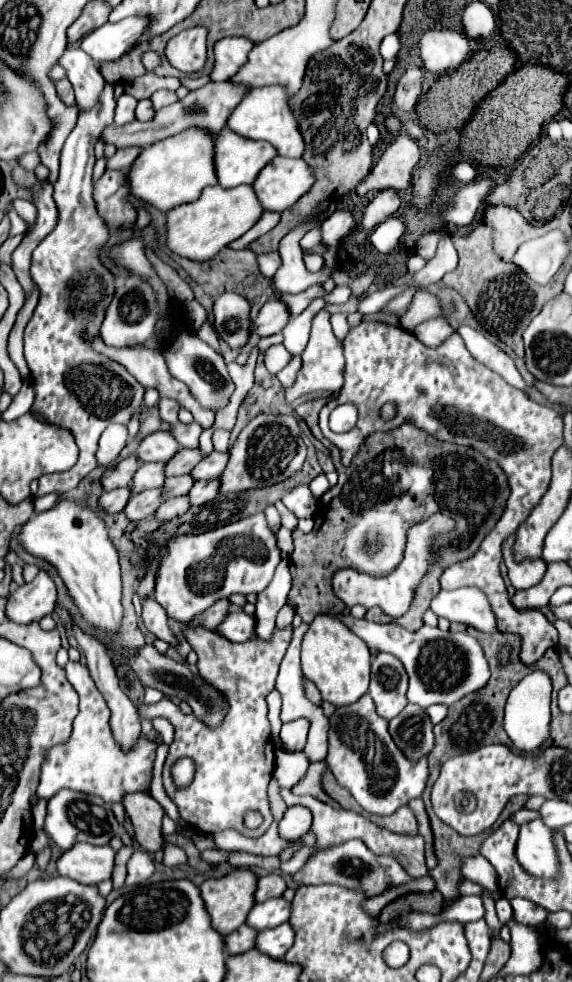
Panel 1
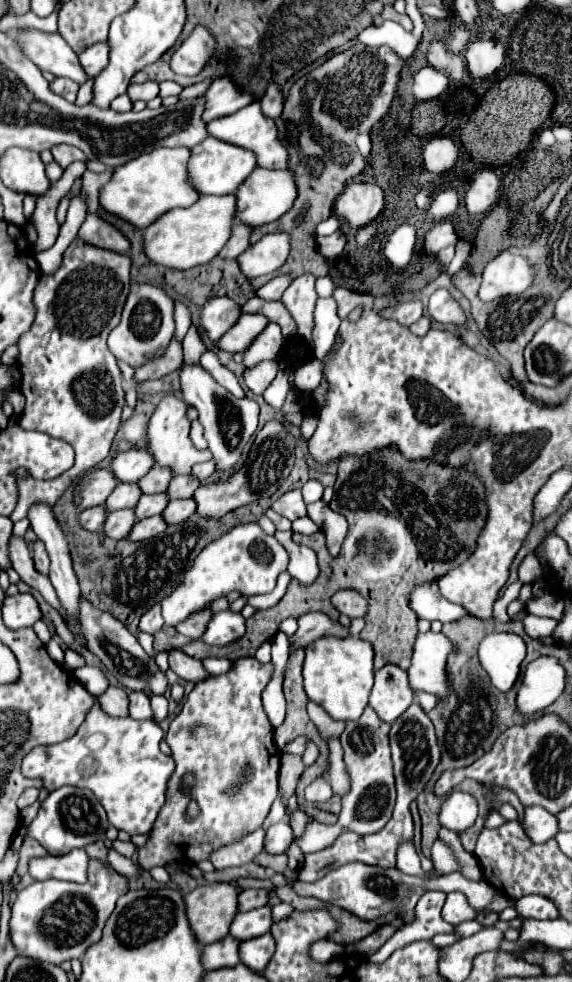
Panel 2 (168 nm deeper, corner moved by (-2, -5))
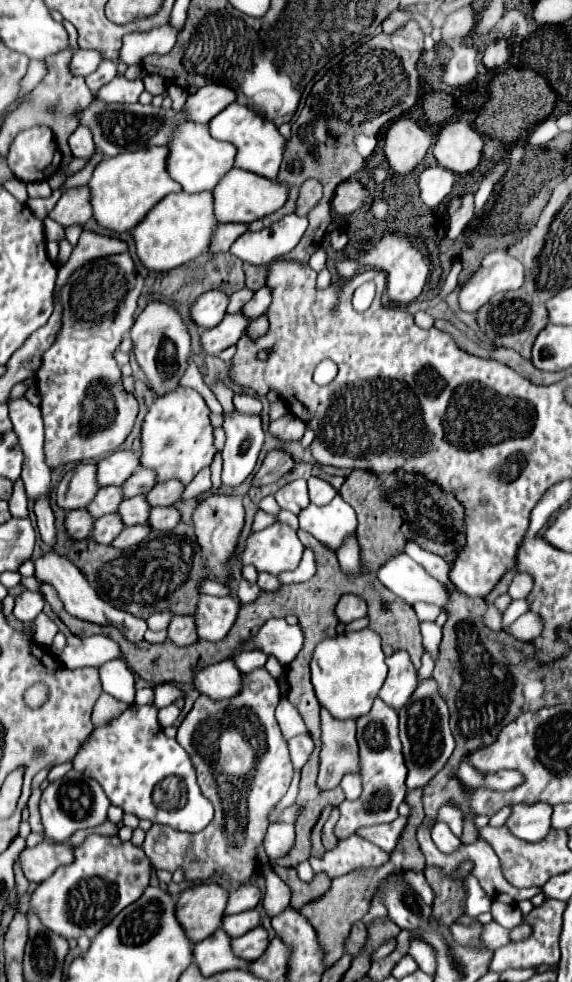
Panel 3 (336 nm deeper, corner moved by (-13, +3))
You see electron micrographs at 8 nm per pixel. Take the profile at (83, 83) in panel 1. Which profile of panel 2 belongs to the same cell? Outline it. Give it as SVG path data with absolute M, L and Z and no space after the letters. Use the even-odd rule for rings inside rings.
M18 30L16 42L20 44L26 58L30 58L40 70L48 70L54 76L70 78L78 84L84 84L90 76L86 76L80 66L78 54L68 46L68 42L56 32L46 34L40 30Z

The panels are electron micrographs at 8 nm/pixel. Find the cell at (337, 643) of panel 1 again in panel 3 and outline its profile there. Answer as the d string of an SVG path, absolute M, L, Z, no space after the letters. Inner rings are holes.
M369 628L323 640L317 644L311 658L311 684L315 688L315 696L321 708L329 710L337 720L357 720L359 716L365 716L377 698L385 676L387 664L381 650L381 638Z

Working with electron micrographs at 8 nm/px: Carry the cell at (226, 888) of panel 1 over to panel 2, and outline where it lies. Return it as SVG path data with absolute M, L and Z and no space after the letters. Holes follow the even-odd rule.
M228 882L204 884L186 894L186 914L200 944L222 940L238 912L238 886Z

